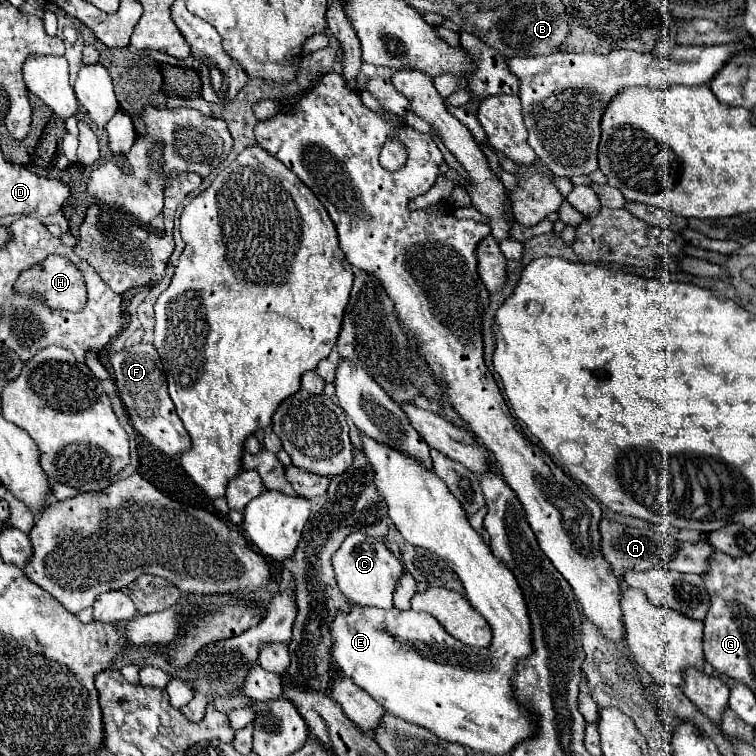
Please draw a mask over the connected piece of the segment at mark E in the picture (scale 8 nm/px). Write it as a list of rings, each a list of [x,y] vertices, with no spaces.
[[[361,433],[361,443],[367,461],[375,469],[375,485],[383,495],[389,517],[395,527],[401,531],[405,541],[411,545],[425,547],[439,555],[461,579],[469,603],[487,620],[492,630],[492,641],[489,647],[469,647],[461,641],[447,635],[447,631],[437,623],[429,613],[419,611],[399,611],[399,609],[369,609],[353,605],[351,613],[339,613],[333,621],[331,635],[333,647],[331,657],[341,667],[341,673],[353,679],[363,691],[367,691],[387,713],[393,713],[409,723],[421,725],[435,733],[437,737],[459,743],[465,749],[477,753],[497,753],[507,755],[521,741],[533,737],[537,733],[537,725],[533,721],[531,711],[525,703],[519,703],[511,677],[515,675],[515,667],[521,659],[533,653],[533,635],[529,625],[529,611],[525,597],[519,589],[515,575],[493,555],[491,547],[483,541],[483,537],[471,527],[465,509],[451,495],[445,481],[441,481],[433,471],[427,471],[421,463],[403,455],[391,447],[383,447],[371,437]]]

